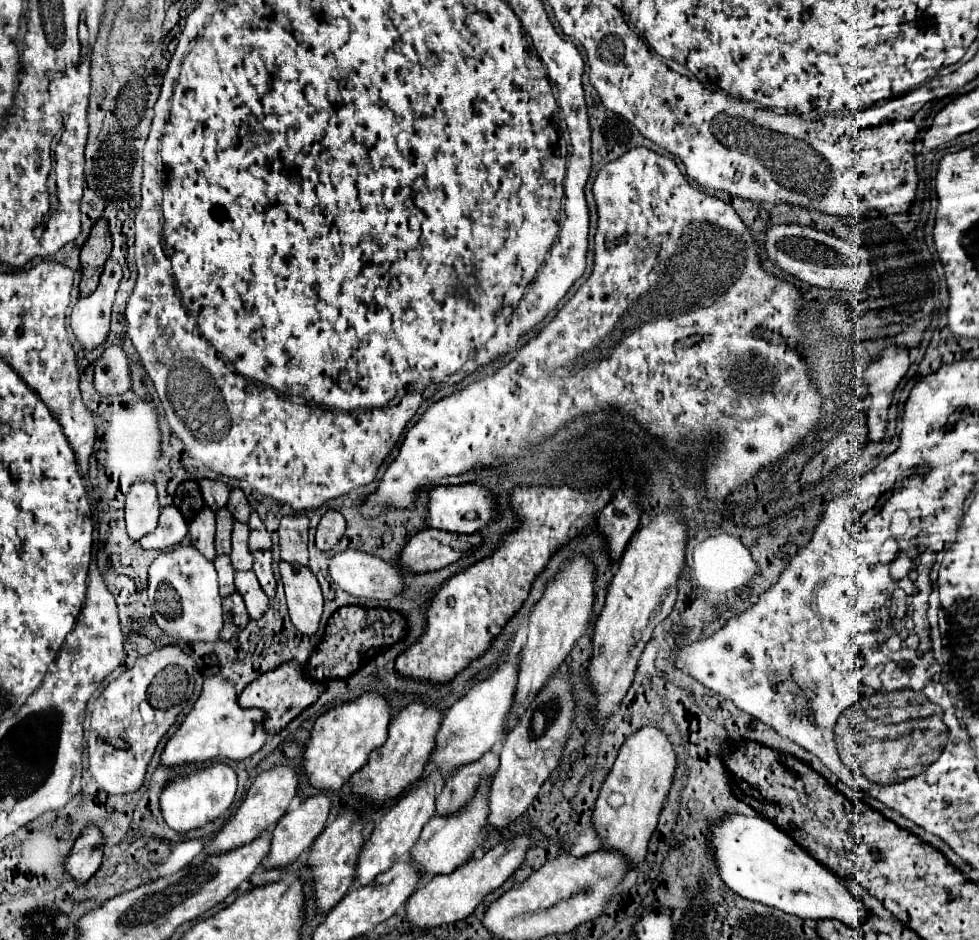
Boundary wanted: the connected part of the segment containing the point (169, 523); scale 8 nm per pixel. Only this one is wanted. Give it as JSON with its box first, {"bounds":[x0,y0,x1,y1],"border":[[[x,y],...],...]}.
{"bounds":[140,505,188,549],"border":[[[168,505],[168,507],[162,507],[160,511],[160,521],[158,521],[158,527],[144,535],[140,539],[140,545],[144,549],[168,549],[168,547],[174,547],[178,545],[188,533],[188,525],[184,521],[184,517],[180,515],[180,511],[174,507],[174,505]]]}

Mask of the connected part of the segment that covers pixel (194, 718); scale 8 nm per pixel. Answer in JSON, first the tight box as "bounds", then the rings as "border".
{"bounds":[162,675,268,767],"border":[[[208,675],[192,711],[186,715],[178,731],[168,739],[162,751],[162,765],[174,767],[184,763],[202,763],[210,761],[212,757],[226,757],[236,761],[246,759],[254,755],[268,737],[264,731],[264,719],[266,713],[262,709],[238,707],[238,691],[234,683],[220,679],[220,675]]]}

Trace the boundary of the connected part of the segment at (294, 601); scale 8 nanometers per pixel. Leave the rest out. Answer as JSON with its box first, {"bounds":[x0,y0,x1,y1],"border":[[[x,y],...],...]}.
{"bounds":[280,561,322,635],"border":[[[280,561],[280,575],[294,627],[304,635],[314,635],[322,617],[322,591],[318,579],[308,567],[284,561]]]}

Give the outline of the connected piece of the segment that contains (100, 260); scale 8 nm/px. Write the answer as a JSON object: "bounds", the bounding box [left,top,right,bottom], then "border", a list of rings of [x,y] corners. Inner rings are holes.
{"bounds":[80,219,112,295],"border":[[[100,219],[88,237],[88,241],[82,247],[80,255],[80,269],[82,269],[82,281],[80,281],[80,295],[90,295],[96,289],[96,283],[104,271],[104,263],[110,257],[112,251],[112,237],[108,223]]]}

